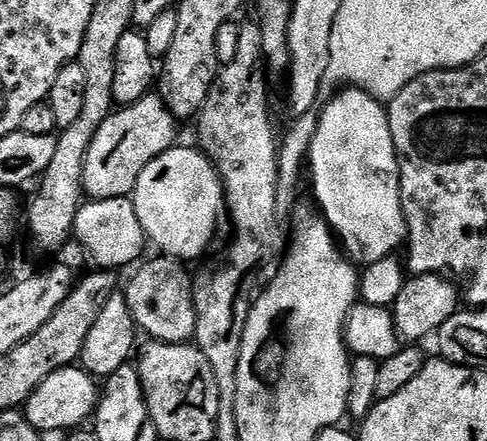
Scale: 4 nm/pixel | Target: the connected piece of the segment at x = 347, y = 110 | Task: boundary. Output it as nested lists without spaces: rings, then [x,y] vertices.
[[[357,88],[343,89],[325,106],[308,155],[314,198],[322,205],[321,217],[355,263],[384,260],[408,238],[402,208],[402,171],[398,169],[398,150],[392,140],[387,107]]]

